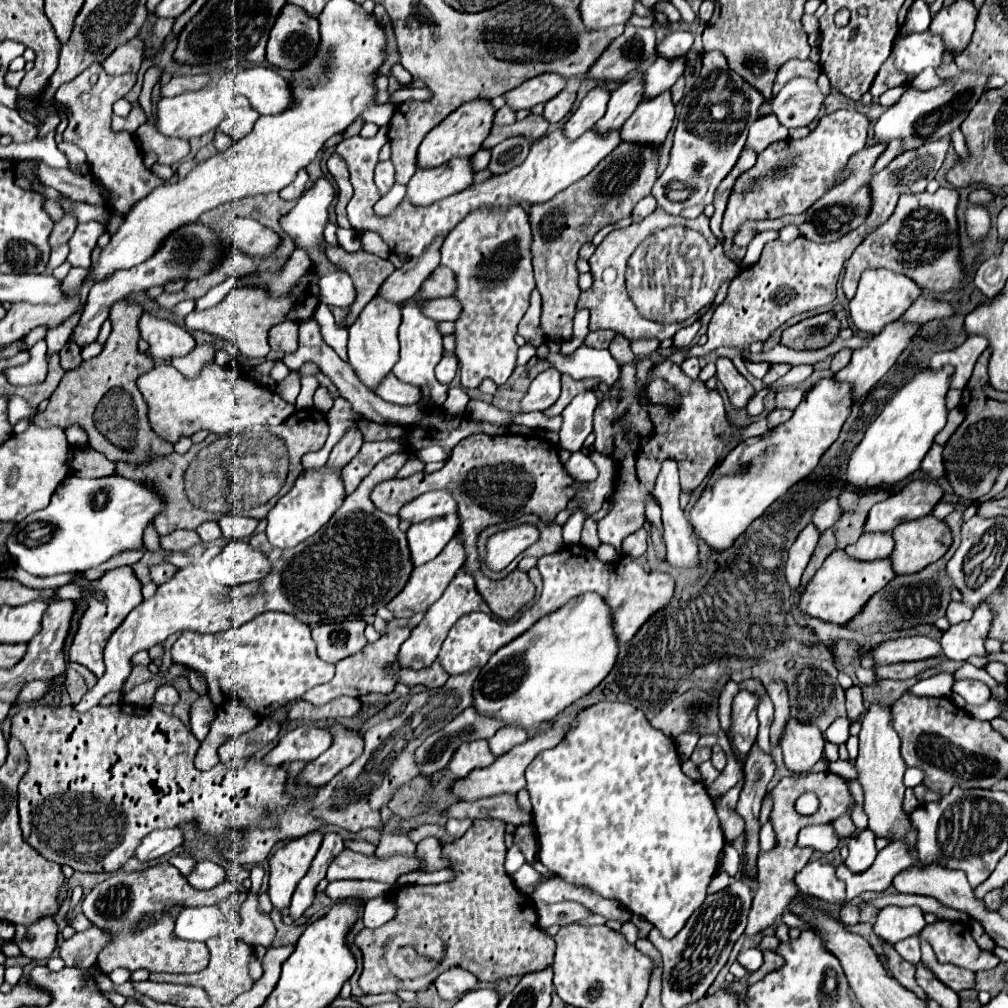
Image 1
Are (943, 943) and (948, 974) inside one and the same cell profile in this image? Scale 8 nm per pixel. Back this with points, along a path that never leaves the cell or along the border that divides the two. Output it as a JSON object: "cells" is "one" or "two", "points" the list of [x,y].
{"cells":"two","points":[[923,942],[928,941],[930,943],[940,963],[957,965],[958,967],[975,972]]}

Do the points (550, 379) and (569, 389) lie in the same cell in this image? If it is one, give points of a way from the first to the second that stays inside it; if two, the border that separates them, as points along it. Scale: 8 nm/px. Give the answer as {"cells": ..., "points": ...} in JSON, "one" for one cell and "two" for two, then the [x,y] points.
{"cells":"two","points":[[543,412],[551,408],[551,406],[555,404],[555,402],[558,400],[558,397],[560,397],[563,374]]}

